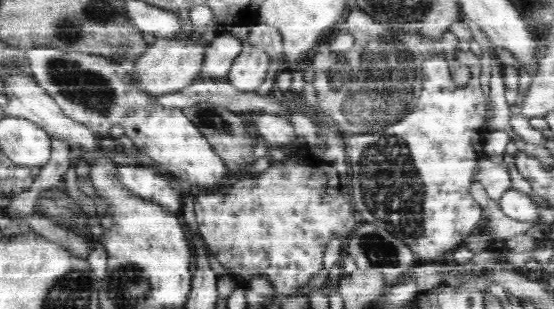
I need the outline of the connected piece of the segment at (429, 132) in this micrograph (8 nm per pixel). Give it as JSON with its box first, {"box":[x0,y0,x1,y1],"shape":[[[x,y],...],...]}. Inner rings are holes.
{"box":[348,52,488,260],"shape":[[[458,52],[458,58],[460,58],[459,62],[464,62],[466,66],[470,70],[472,70],[472,80],[470,80],[470,84],[466,86],[466,88],[456,88],[456,84],[452,82],[452,78],[450,78],[450,72],[448,72],[448,68],[446,66],[440,66],[440,56],[428,56],[426,60],[424,60],[424,64],[422,64],[422,76],[424,76],[424,90],[422,90],[422,94],[420,94],[420,98],[418,98],[418,104],[416,104],[416,108],[408,114],[408,116],[404,116],[400,122],[396,122],[396,124],[392,124],[390,128],[386,128],[386,130],[382,130],[382,132],[376,132],[376,134],[352,134],[350,138],[348,138],[348,158],[350,158],[350,168],[352,168],[352,182],[350,182],[350,186],[352,186],[352,196],[354,196],[354,204],[356,204],[356,210],[362,214],[362,220],[364,222],[368,222],[368,224],[374,224],[374,226],[378,226],[378,228],[384,228],[384,230],[388,230],[390,234],[394,234],[398,240],[402,240],[410,250],[414,250],[414,256],[418,258],[418,260],[434,260],[434,258],[438,258],[438,256],[442,256],[444,252],[448,252],[448,250],[452,250],[452,248],[456,248],[456,246],[460,246],[460,244],[464,244],[466,237],[472,235],[472,230],[478,226],[478,222],[483,219],[483,210],[471,193],[472,188],[472,176],[474,176],[474,170],[478,169],[478,164],[480,163],[480,156],[484,153],[483,148],[488,143],[488,130],[484,127],[486,120],[486,98],[484,97],[484,92],[480,87],[480,74],[482,74],[482,64],[480,63],[480,59],[476,54],[472,54],[472,52]],[[414,174],[416,174],[416,178],[418,180],[422,180],[422,184],[420,186],[412,186],[412,178],[414,178]]]}

